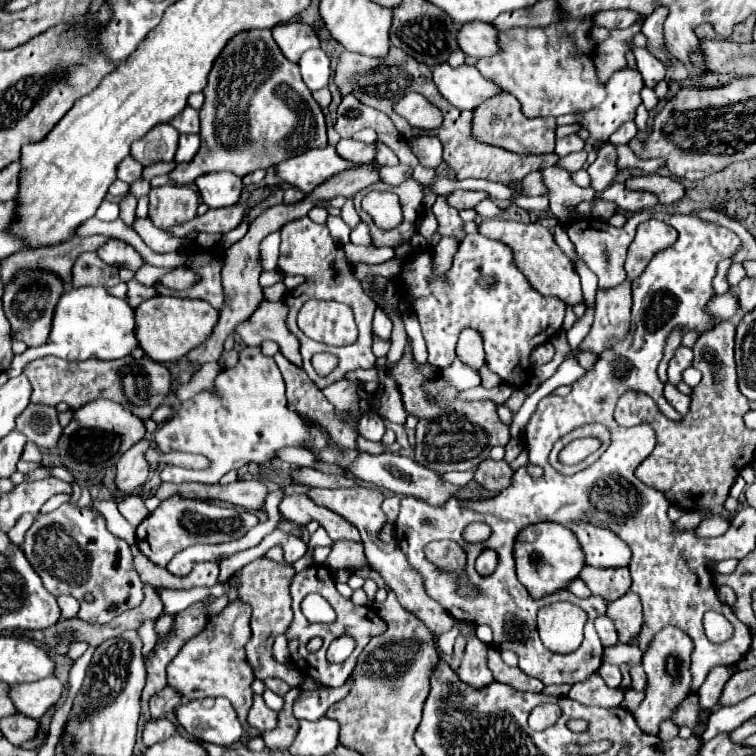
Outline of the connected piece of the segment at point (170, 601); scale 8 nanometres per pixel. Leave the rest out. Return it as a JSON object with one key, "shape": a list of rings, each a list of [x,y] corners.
{"shape":[[[217,583],[211,589],[203,589],[203,587],[189,589],[189,591],[185,591],[185,589],[163,589],[159,593],[159,597],[161,597],[163,605],[165,605],[165,613],[181,613],[183,609],[187,609],[189,605],[201,601],[207,595],[219,597],[223,593],[227,593],[227,587],[223,587],[221,583]]]}

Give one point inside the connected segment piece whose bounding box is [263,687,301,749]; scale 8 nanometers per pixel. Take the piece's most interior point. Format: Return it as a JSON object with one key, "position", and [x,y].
{"position":[281,737]}

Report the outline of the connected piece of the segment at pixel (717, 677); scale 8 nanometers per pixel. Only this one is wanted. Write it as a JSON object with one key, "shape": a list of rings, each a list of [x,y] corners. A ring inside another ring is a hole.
{"shape":[[[715,667],[715,669],[709,673],[707,681],[705,681],[705,683],[701,685],[701,689],[699,689],[701,705],[703,705],[705,709],[713,707],[713,705],[719,701],[719,695],[721,695],[721,691],[723,691],[723,687],[725,687],[725,683],[729,681],[731,675],[733,675],[733,669],[731,669],[731,667]]]}

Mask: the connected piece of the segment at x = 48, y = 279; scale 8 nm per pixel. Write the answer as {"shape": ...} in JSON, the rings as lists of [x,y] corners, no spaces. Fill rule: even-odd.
{"shape":[[[21,269],[13,275],[13,279],[5,285],[3,309],[13,327],[13,337],[17,341],[25,341],[29,347],[43,345],[51,331],[51,319],[55,311],[55,303],[59,303],[59,295],[63,295],[63,281],[49,271],[43,269]]]}

